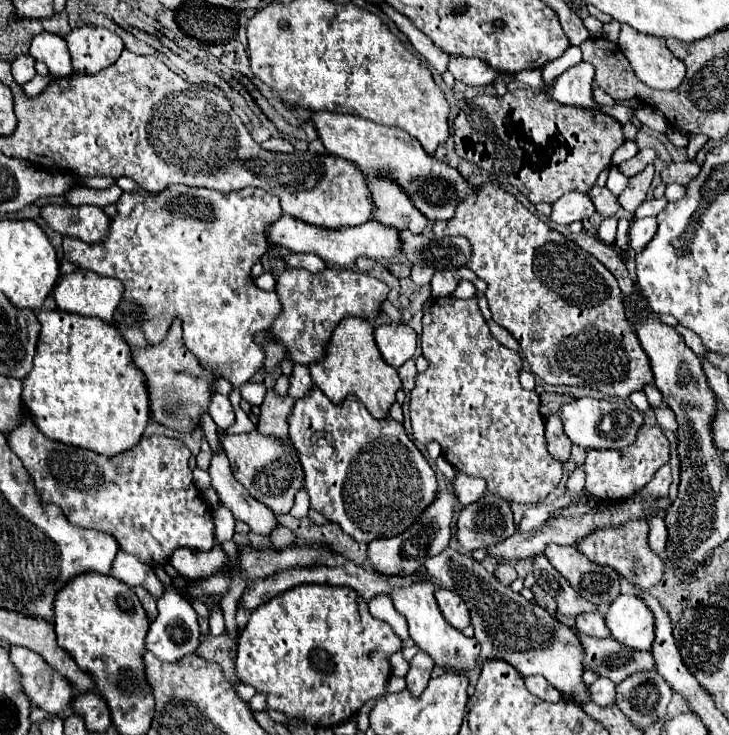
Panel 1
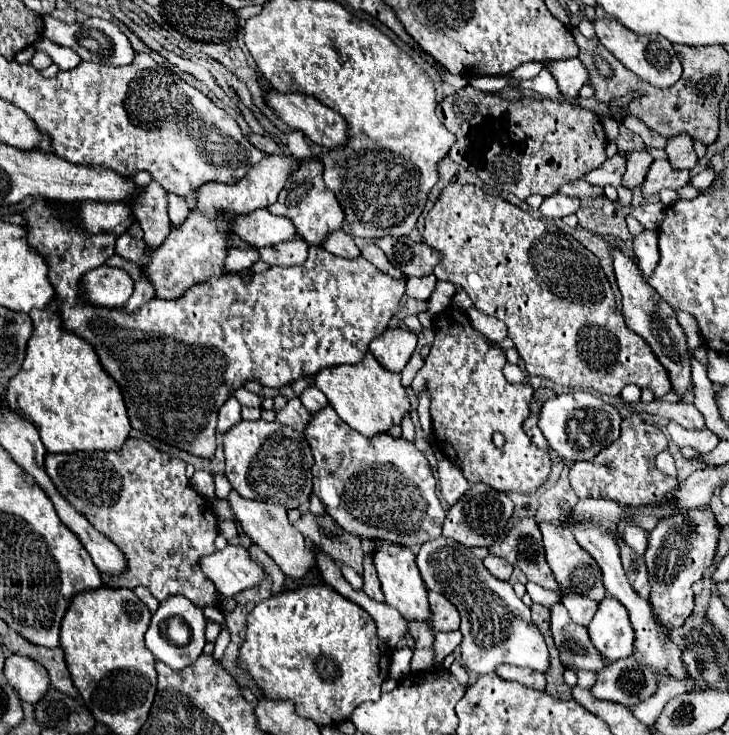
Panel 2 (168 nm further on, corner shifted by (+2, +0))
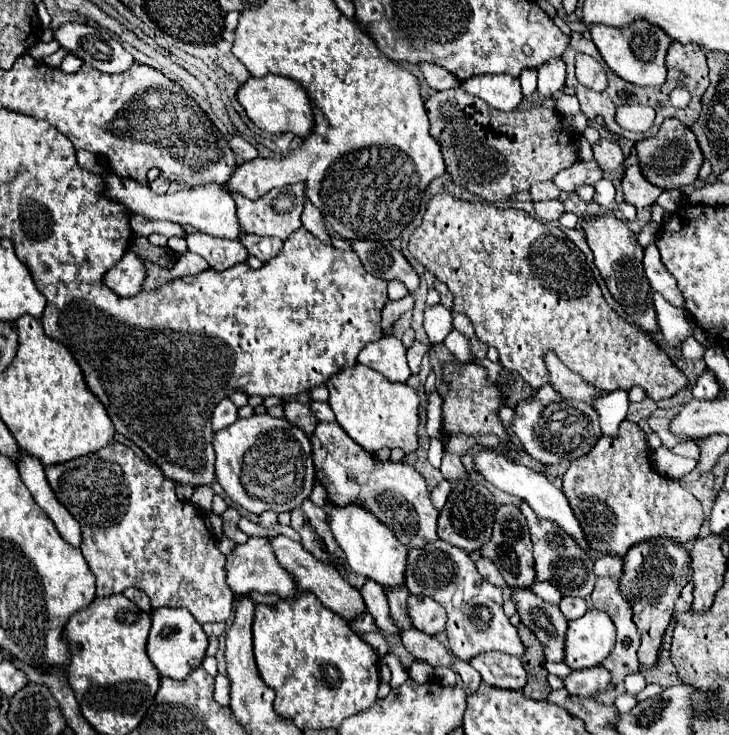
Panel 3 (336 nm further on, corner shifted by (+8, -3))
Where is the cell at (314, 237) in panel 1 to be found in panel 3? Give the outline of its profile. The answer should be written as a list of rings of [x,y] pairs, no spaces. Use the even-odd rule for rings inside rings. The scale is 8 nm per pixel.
[[[103,172],[103,192],[101,196],[107,200],[115,200],[117,204],[125,206],[133,214],[141,214],[151,220],[169,220],[177,222],[181,226],[193,226],[199,232],[219,236],[219,238],[229,238],[229,240],[239,240],[245,232],[241,230],[239,218],[237,218],[237,206],[231,194],[225,190],[225,186],[203,186],[203,188],[183,188],[175,194],[153,194],[147,184],[139,184],[137,180],[121,178],[115,172]]]

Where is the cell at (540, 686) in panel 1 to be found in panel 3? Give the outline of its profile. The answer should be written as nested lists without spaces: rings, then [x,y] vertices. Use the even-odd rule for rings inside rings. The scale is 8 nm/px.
[[[485,652],[469,662],[487,684],[509,688],[509,690],[523,690],[527,684],[527,670],[523,668],[521,660],[515,656],[507,656],[501,652]]]

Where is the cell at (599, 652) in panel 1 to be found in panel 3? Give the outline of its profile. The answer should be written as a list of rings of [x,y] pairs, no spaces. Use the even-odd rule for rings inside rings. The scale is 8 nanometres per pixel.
[[[529,588],[515,590],[513,600],[521,614],[521,622],[527,624],[543,644],[547,662],[563,662],[567,622],[561,616],[561,610],[555,604],[537,598]]]

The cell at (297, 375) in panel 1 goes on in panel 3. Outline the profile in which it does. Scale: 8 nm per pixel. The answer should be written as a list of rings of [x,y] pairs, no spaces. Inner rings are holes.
[[[311,402],[309,408],[311,408],[313,416],[317,420],[321,420],[321,422],[333,422],[335,420],[335,416],[333,416],[333,412],[331,412],[331,408],[329,408],[327,402]]]

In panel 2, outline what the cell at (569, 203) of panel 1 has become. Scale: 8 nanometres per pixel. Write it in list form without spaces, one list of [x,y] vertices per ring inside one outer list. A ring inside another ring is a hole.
[[[561,193],[547,197],[539,207],[539,211],[545,219],[561,219],[565,215],[575,213],[577,209],[579,209],[579,199],[567,197],[567,195],[561,195]]]

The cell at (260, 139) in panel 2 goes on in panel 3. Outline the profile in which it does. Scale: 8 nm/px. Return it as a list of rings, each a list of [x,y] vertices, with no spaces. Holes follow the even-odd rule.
[[[233,136],[233,138],[229,140],[229,146],[231,146],[231,150],[237,154],[237,158],[241,158],[241,160],[253,160],[253,158],[259,156],[257,148],[255,148],[253,144],[249,144],[247,140],[243,140],[241,136]]]

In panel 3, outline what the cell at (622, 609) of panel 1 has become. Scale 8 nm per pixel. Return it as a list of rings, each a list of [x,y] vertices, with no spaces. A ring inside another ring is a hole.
[[[589,608],[585,616],[569,622],[567,664],[573,670],[599,666],[615,648],[615,624],[607,612]]]

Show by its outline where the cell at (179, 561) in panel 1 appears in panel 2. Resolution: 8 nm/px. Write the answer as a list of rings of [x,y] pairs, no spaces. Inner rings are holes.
[[[227,545],[223,551],[203,557],[201,569],[215,583],[217,591],[227,597],[257,587],[267,575],[263,565],[251,559],[245,547],[233,545]]]

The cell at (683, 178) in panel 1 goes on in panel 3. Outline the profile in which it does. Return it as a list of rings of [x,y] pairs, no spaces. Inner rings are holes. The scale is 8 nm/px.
[[[631,164],[625,170],[625,176],[621,180],[623,186],[623,194],[625,194],[625,202],[633,204],[635,208],[643,208],[643,206],[651,206],[657,196],[663,192],[661,188],[655,188],[653,184],[649,184],[649,180],[643,176],[639,164]]]

